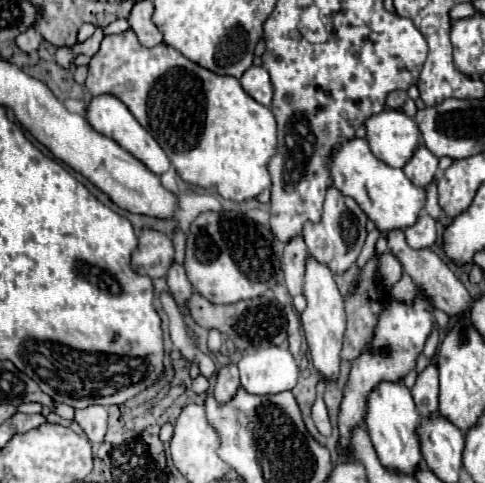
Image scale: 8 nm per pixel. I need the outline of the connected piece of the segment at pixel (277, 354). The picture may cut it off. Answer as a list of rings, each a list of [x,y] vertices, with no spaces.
[[[266,348],[248,352],[238,362],[240,382],[248,394],[280,394],[298,384],[300,368],[288,348]]]

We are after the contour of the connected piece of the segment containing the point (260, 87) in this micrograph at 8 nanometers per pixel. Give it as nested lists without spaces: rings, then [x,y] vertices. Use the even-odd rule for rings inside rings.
[[[252,66],[244,72],[244,76],[240,78],[240,84],[242,88],[260,104],[264,106],[270,106],[272,104],[272,82],[270,82],[270,76],[268,72],[262,68],[262,66]]]

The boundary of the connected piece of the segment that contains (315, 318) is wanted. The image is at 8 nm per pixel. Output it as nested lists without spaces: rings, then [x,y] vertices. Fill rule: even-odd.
[[[308,256],[308,264],[306,264],[304,296],[308,300],[308,306],[302,312],[302,328],[306,334],[312,364],[326,382],[336,382],[340,376],[340,352],[342,352],[342,338],[346,330],[344,298],[336,288],[332,272],[324,264],[316,262],[312,256]]]

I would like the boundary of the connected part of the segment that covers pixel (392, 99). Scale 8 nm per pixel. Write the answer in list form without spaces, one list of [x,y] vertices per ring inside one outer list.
[[[396,90],[396,92],[390,92],[390,94],[388,94],[386,104],[388,104],[388,108],[396,108],[396,110],[400,110],[400,108],[404,106],[406,100],[408,100],[408,94],[406,94],[404,90]]]

